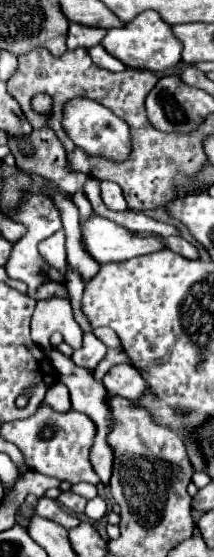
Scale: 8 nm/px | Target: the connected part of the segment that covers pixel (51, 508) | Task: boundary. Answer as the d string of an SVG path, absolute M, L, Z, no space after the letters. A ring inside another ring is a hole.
M41 496L41 498L39 498L39 502L37 502L37 514L43 516L43 518L51 518L51 520L59 522L59 524L67 530L74 528L80 523L78 518L71 518L71 516L57 504L57 500L47 498L47 496Z

